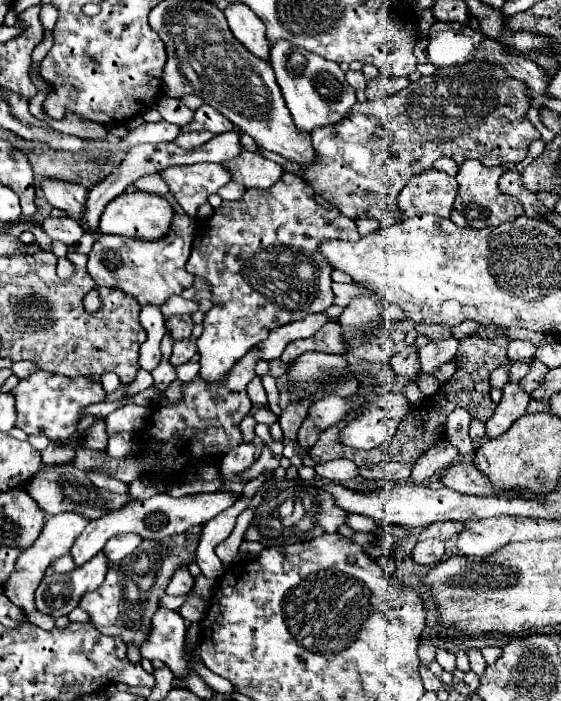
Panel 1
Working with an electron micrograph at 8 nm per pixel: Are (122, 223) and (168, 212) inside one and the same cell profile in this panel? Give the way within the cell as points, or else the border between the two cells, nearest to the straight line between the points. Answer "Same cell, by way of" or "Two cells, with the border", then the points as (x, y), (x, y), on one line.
Same cell, by way of (145, 214)

